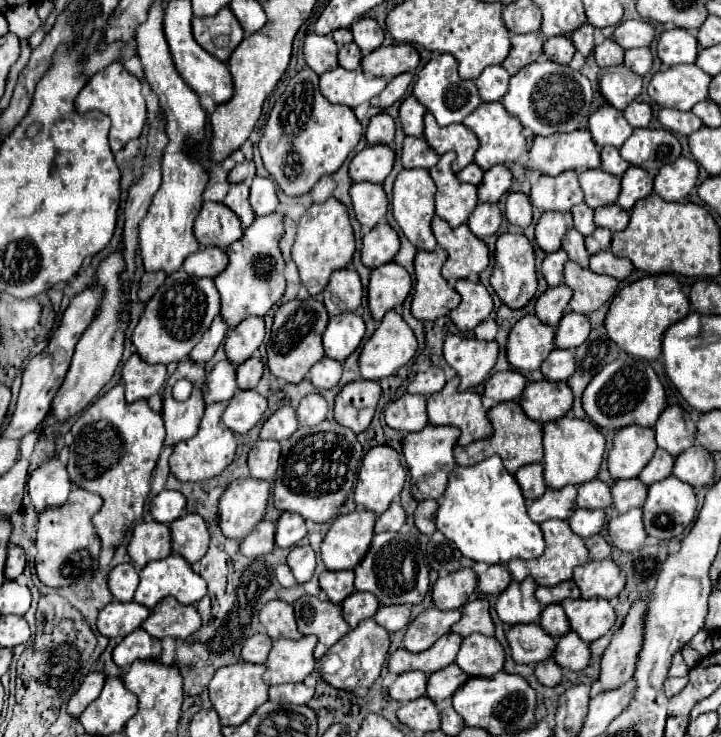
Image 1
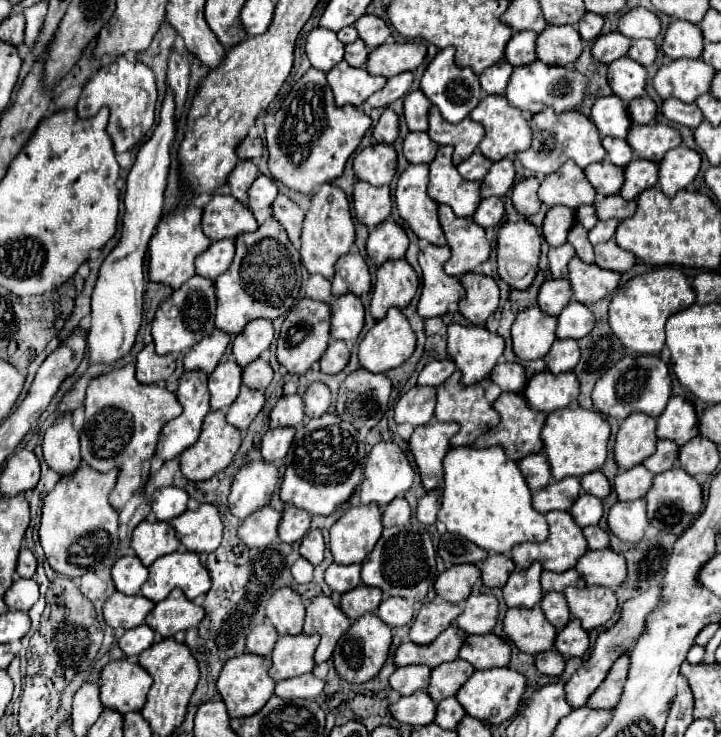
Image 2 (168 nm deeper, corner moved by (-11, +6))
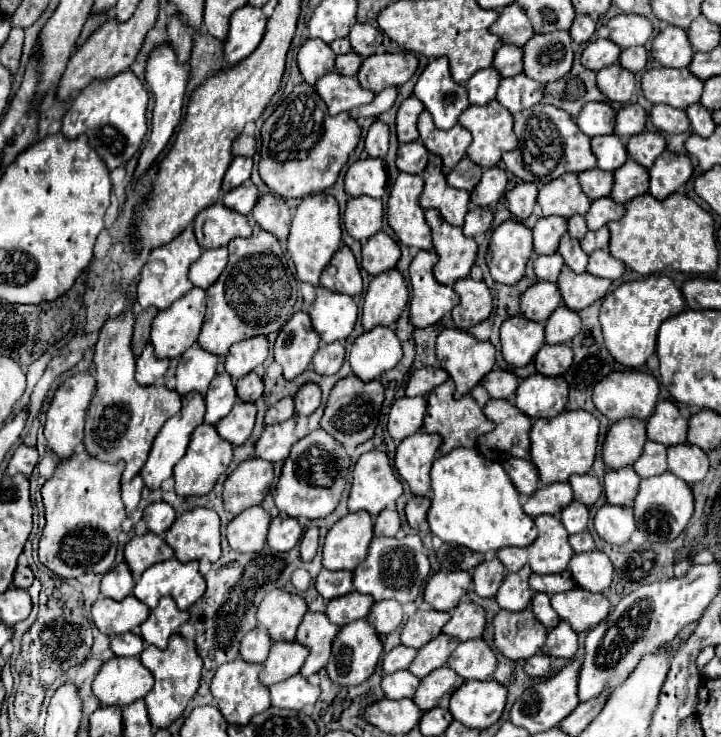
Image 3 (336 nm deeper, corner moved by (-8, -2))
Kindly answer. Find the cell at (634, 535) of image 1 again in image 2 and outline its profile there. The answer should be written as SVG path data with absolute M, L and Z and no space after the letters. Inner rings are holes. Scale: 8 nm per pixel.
M643 500L635 502L617 502L609 510L609 528L615 536L619 536L623 542L639 542L645 534L645 528L649 526L647 510Z

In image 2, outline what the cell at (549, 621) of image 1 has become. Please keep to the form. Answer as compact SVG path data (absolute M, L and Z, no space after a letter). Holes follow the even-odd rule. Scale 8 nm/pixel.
M545 594L543 602L539 604L547 616L547 620L557 628L563 630L563 626L567 626L567 622L571 620L569 608L567 608L567 600L563 594Z

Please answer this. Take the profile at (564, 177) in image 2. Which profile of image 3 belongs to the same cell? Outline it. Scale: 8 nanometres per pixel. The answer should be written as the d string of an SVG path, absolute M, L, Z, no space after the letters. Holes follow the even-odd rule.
M568 172L542 186L538 194L538 206L542 216L572 218L574 214L584 216L590 208L590 200L580 190L578 176Z

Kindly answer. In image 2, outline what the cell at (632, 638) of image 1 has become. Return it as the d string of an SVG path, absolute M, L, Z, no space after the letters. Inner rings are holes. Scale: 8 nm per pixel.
M625 652L621 658L615 660L605 682L591 694L587 704L591 708L615 708L627 682L627 670L629 670L629 652Z

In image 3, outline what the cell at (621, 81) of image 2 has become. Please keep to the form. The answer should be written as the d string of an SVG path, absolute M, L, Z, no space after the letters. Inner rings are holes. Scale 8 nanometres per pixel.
M618 62L606 66L596 76L598 90L612 102L628 102L636 94L636 78L632 72L624 70Z

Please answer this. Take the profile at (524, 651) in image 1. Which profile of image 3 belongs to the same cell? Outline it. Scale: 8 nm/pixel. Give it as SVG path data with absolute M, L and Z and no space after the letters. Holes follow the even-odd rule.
M530 608L522 610L522 612L508 612L508 610L500 610L494 620L494 644L496 648L510 660L526 660L530 656L534 656L536 652L542 650L544 646L544 638L548 634L548 630L536 620L536 616L532 614Z

